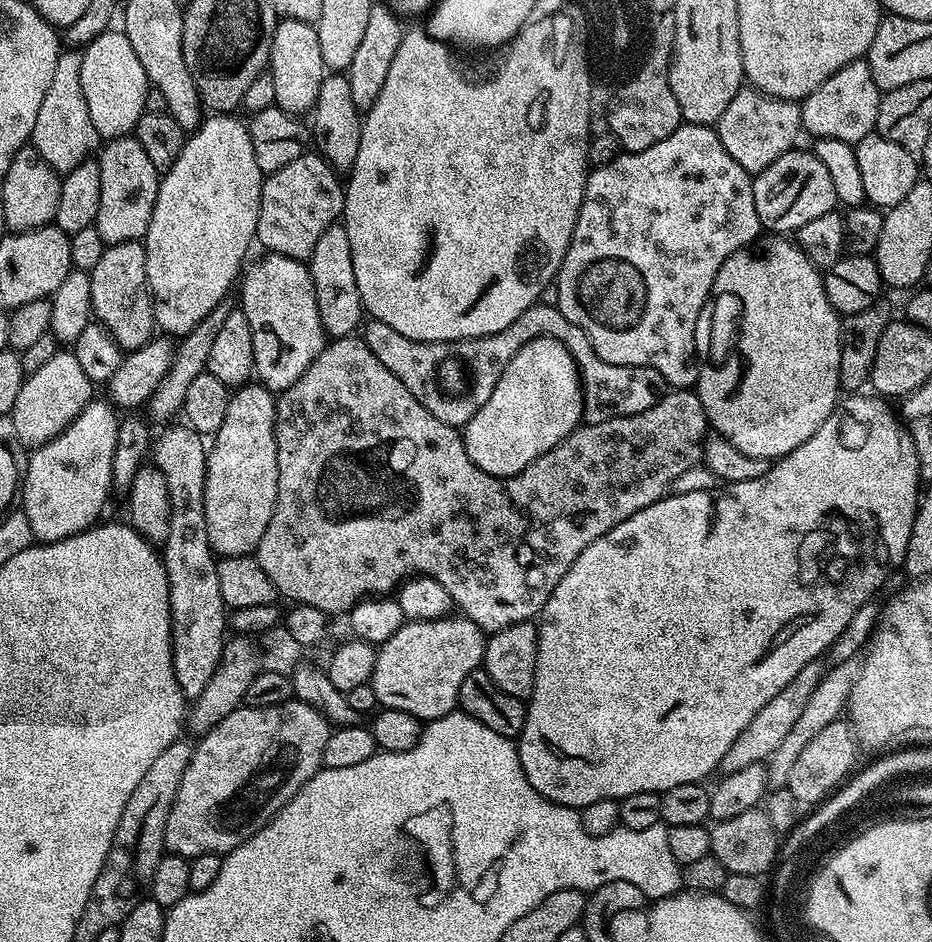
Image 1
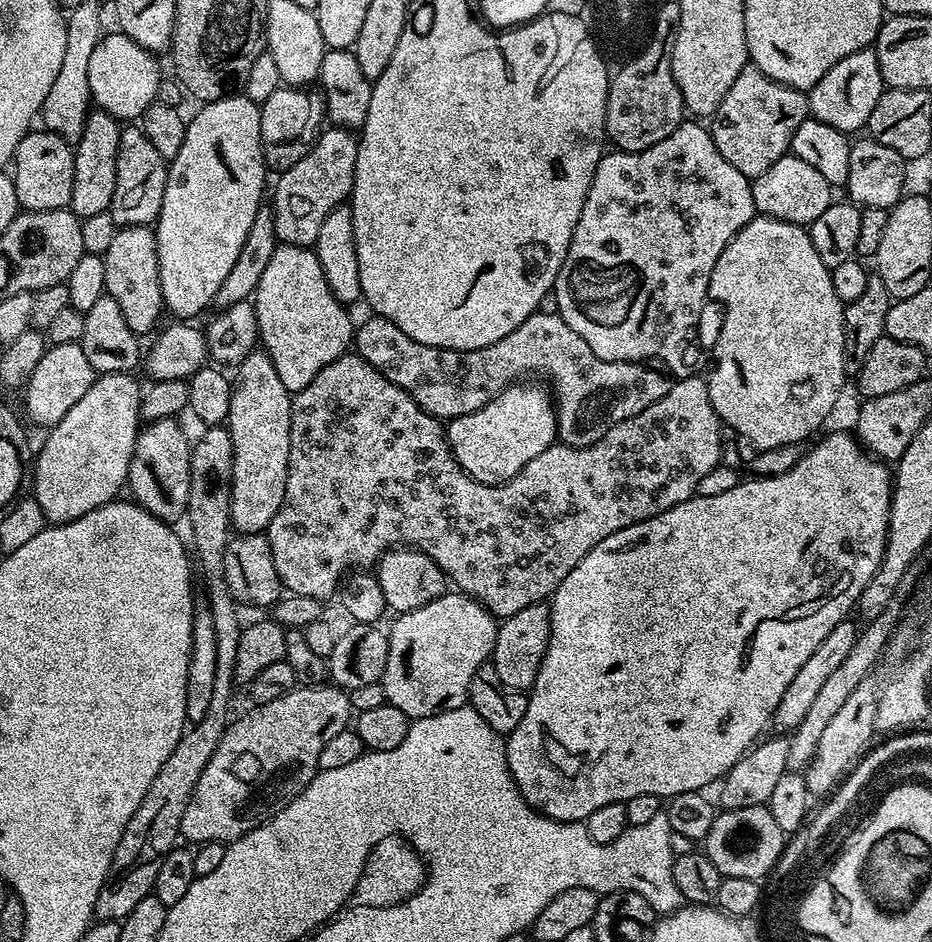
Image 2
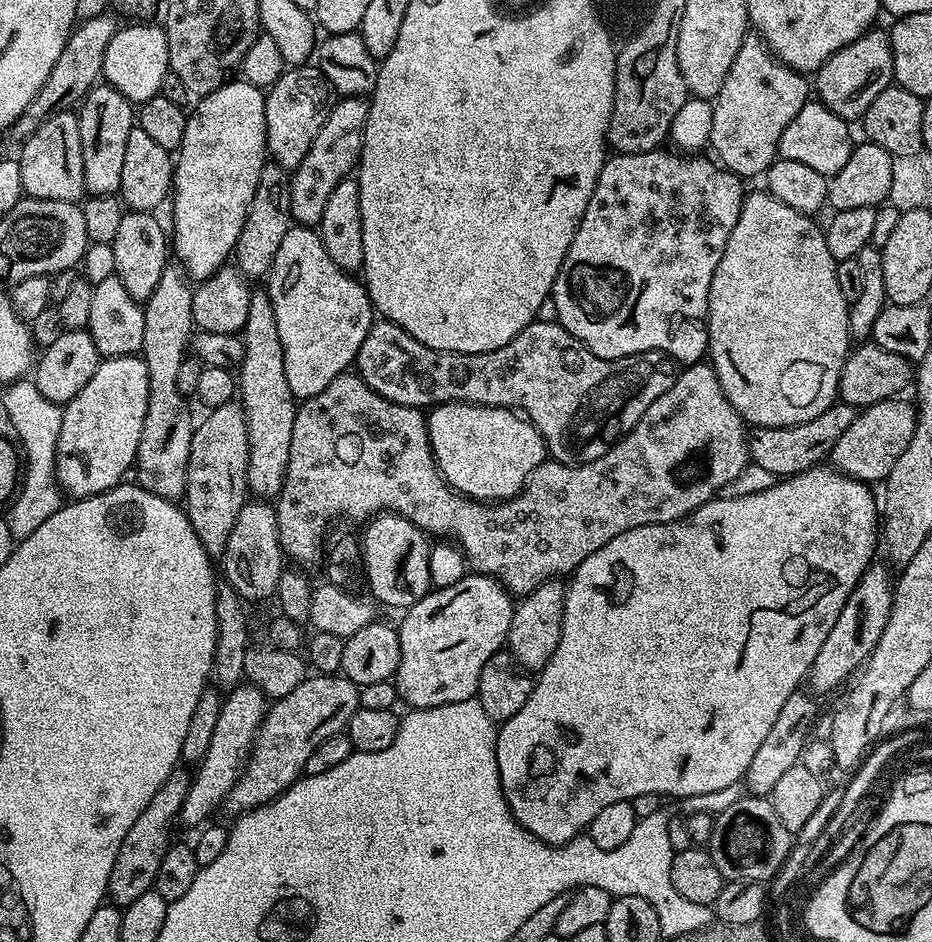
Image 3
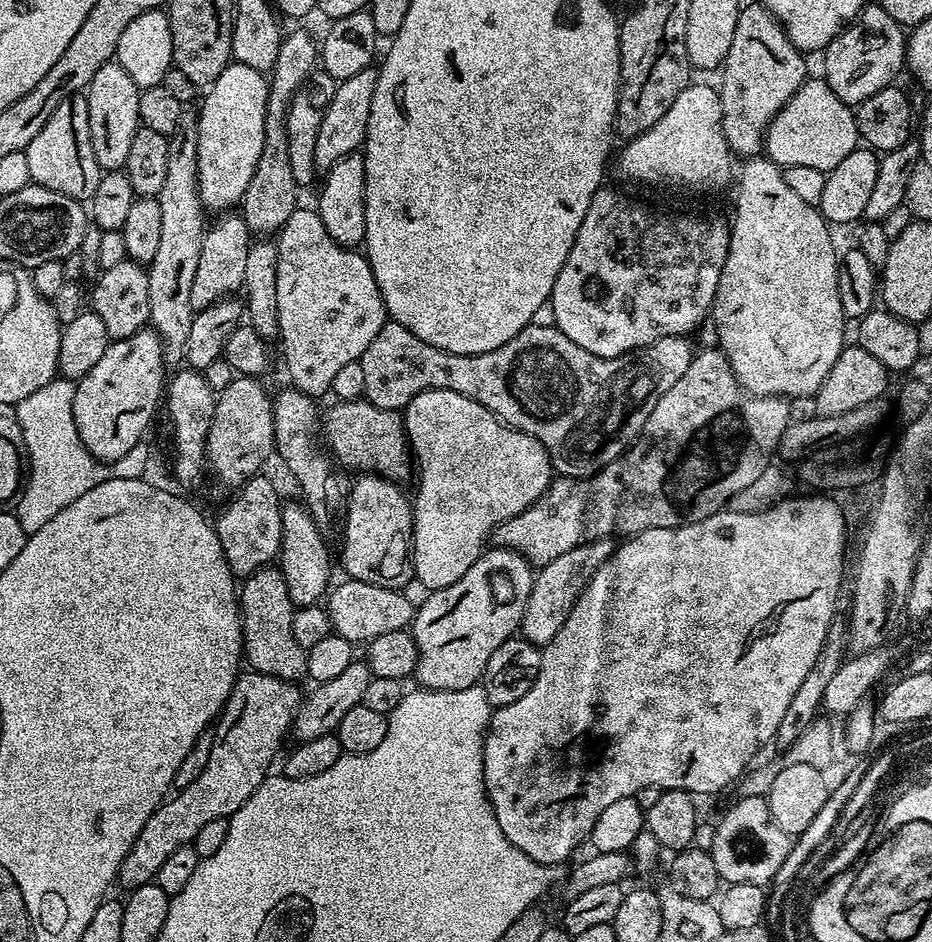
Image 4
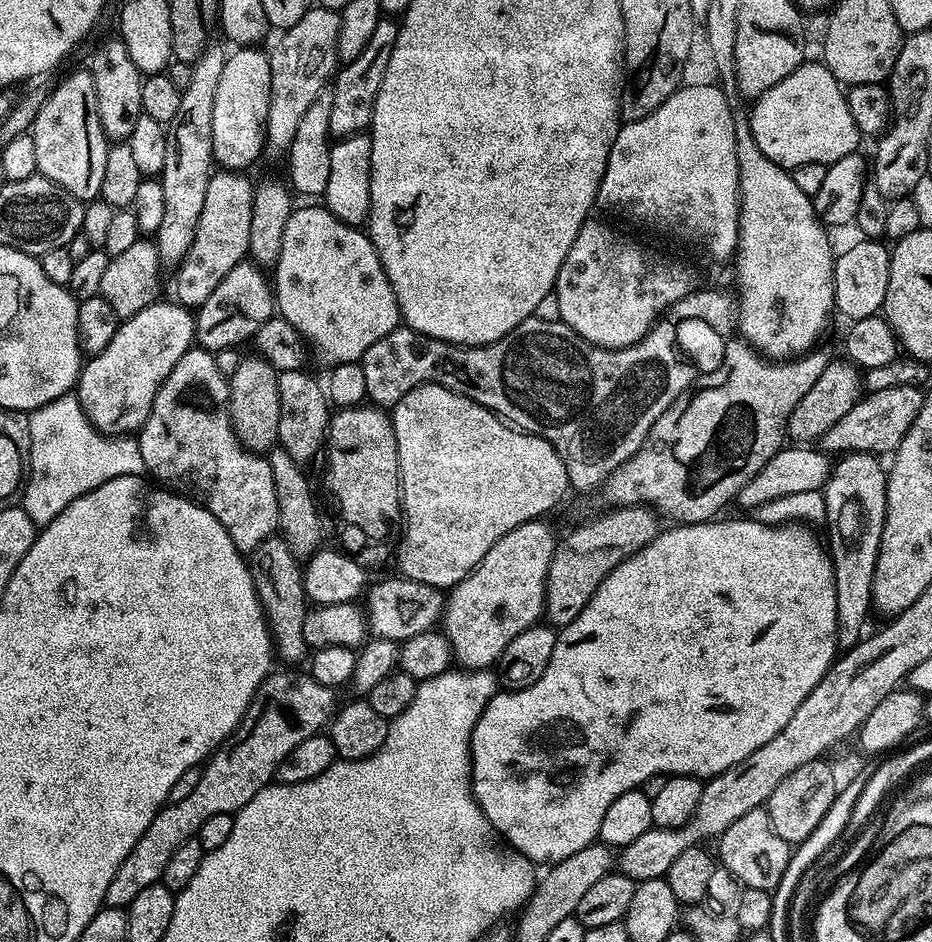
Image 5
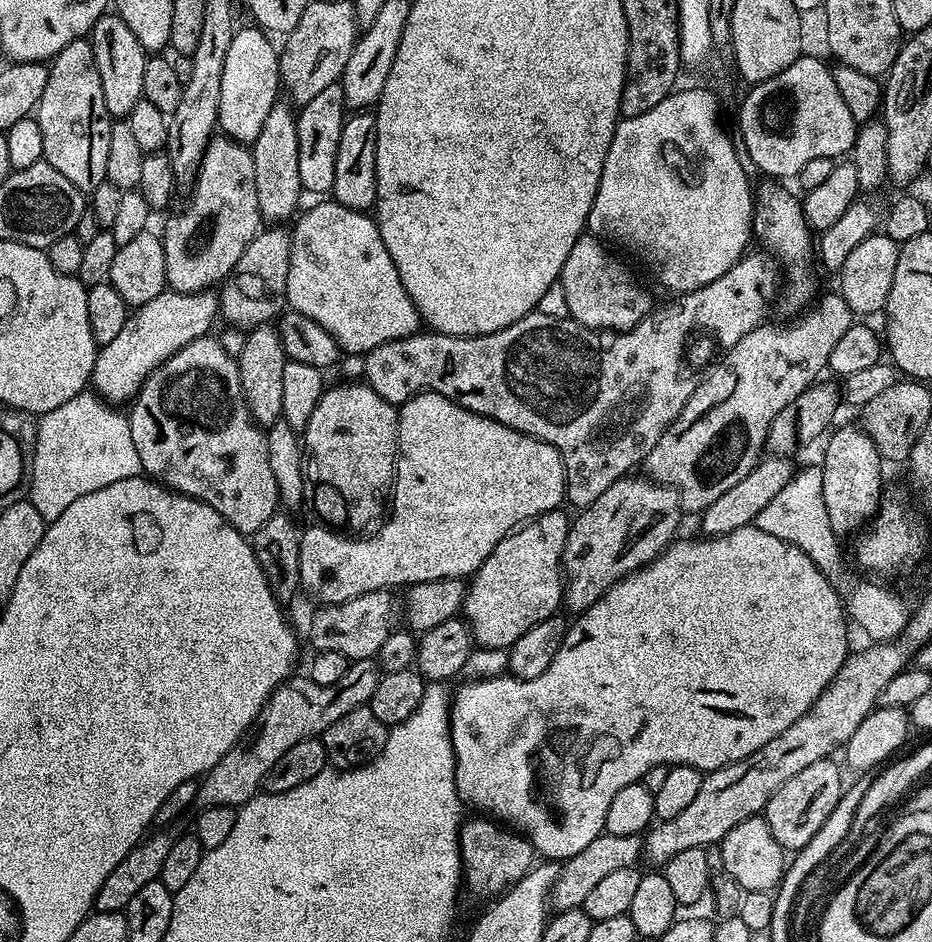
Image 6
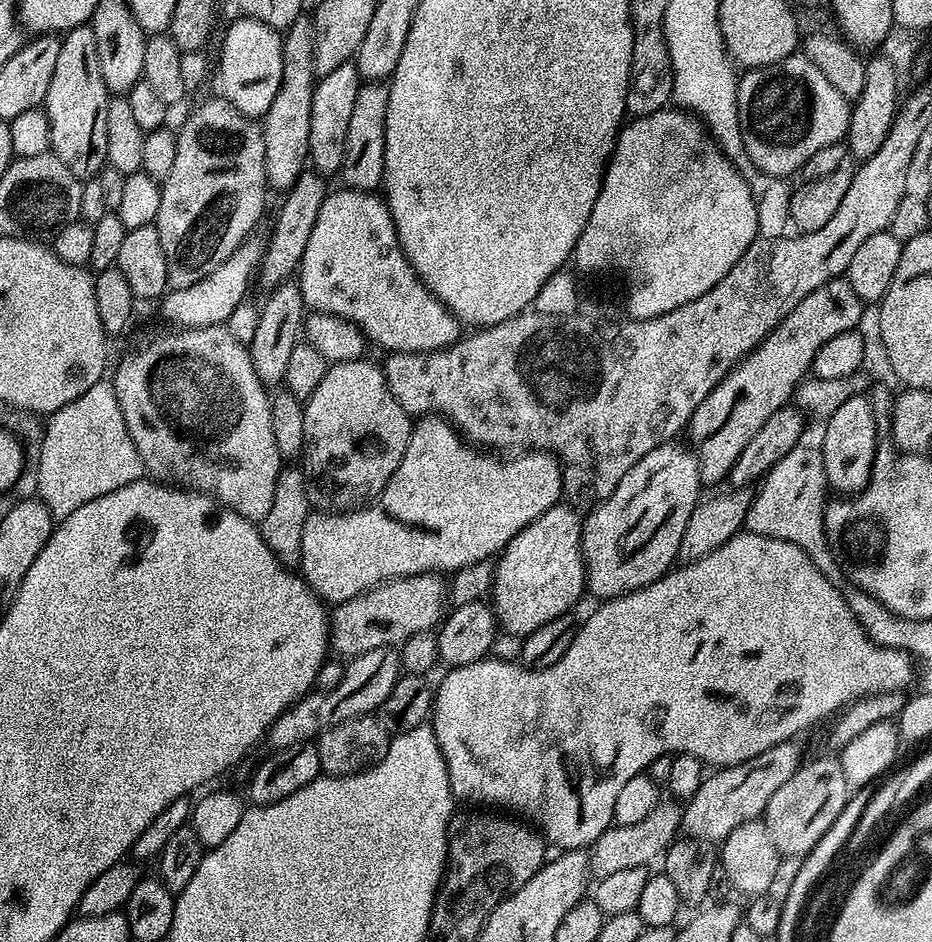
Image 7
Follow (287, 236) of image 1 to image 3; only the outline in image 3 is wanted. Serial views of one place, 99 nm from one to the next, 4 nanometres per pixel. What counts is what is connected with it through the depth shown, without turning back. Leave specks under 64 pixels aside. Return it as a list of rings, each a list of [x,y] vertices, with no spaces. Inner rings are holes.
[[[345,96],[329,107],[326,122],[318,130],[318,138],[314,138],[314,146],[306,150],[306,158],[302,158],[290,176],[290,214],[297,225],[319,225],[334,186],[353,175],[362,154],[367,117],[368,100],[362,96]]]

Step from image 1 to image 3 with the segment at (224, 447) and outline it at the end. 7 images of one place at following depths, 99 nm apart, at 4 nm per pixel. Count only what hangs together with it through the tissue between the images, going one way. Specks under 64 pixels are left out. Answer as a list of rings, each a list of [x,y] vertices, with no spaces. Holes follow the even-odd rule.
[[[253,291],[242,339],[244,358],[238,369],[238,403],[244,409],[249,434],[247,491],[256,498],[275,498],[280,495],[288,469],[290,434],[294,430],[298,401],[292,395],[290,382],[286,382],[282,338],[278,338],[274,306],[267,291]]]

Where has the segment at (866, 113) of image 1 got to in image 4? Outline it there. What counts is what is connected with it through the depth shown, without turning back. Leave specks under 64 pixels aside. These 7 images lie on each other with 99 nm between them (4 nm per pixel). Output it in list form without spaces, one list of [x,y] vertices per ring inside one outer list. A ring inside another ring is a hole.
[[[869,2],[856,19],[831,40],[823,49],[824,72],[822,78],[850,106],[866,102],[870,94],[878,94],[878,90],[889,87],[892,80],[906,68],[906,32],[879,2]]]

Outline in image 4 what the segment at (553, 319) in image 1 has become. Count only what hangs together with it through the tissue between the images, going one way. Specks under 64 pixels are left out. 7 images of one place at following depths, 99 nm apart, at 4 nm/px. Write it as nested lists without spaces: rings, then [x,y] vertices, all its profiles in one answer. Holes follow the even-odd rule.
[[[386,322],[382,326],[382,330],[378,330],[374,342],[370,342],[370,346],[366,346],[366,350],[360,355],[358,361],[360,380],[364,383],[363,399],[369,400],[374,406],[394,412],[404,409],[415,396],[426,390],[454,390],[454,394],[462,394],[482,406],[486,406],[486,410],[493,412],[508,427],[517,428],[519,432],[530,434],[535,440],[542,442],[542,446],[548,449],[548,456],[552,460],[553,469],[560,476],[575,476],[577,478],[592,476],[610,462],[614,462],[614,458],[622,455],[635,442],[642,426],[646,426],[646,418],[650,418],[650,410],[654,410],[654,406],[658,406],[658,398],[662,398],[662,394],[666,394],[666,390],[670,390],[670,386],[674,386],[674,382],[678,382],[678,378],[682,378],[682,374],[686,374],[686,366],[690,366],[694,348],[687,344],[689,341],[685,337],[664,336],[648,345],[647,348],[638,348],[634,352],[627,352],[614,358],[602,358],[598,354],[590,354],[590,350],[582,350],[582,346],[578,346],[578,342],[570,342],[570,338],[566,338],[566,334],[562,334],[556,327],[548,325],[547,328],[546,325],[540,323],[527,324],[518,334],[514,334],[514,338],[510,338],[510,342],[506,342],[506,346],[498,346],[498,350],[467,356],[466,354],[450,354],[446,350],[438,350],[438,346],[430,346],[430,342],[422,342],[422,338],[410,334],[410,330],[406,330],[406,326],[395,322]]]

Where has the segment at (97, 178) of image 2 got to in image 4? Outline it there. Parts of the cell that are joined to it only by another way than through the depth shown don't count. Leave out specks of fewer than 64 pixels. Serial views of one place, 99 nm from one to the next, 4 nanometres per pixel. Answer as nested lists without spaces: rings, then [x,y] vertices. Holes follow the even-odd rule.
[[[115,62],[102,66],[102,70],[94,74],[84,92],[89,111],[91,145],[103,171],[119,171],[128,161],[134,134],[140,126],[140,94],[141,89],[130,78],[130,74],[126,74],[126,70],[122,70],[122,66]]]

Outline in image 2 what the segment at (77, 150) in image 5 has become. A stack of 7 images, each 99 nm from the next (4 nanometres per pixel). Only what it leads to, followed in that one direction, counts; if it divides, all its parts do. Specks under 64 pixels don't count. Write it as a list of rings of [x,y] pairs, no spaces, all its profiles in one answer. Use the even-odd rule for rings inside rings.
[[[30,130],[14,150],[16,161],[11,168],[14,194],[25,212],[68,208],[74,183],[73,145],[53,131]]]

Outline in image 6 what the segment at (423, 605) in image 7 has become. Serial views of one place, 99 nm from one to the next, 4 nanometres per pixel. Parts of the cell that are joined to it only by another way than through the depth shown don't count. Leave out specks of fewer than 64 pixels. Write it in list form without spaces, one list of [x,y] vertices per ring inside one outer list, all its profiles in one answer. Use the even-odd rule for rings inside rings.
[[[388,590],[367,592],[358,598],[350,598],[341,604],[321,607],[320,613],[312,620],[312,644],[321,652],[336,651],[351,662],[371,660],[379,653],[386,638],[394,631],[392,624],[398,620],[398,608],[392,601],[393,593]]]

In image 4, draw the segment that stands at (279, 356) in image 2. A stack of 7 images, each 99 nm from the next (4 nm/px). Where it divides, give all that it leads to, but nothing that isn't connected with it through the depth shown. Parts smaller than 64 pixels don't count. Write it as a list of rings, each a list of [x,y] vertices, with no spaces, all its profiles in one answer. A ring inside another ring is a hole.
[[[296,207],[280,229],[275,246],[278,250],[278,343],[284,347],[284,368],[292,379],[289,380],[291,387],[302,390],[307,396],[320,398],[323,392],[331,390],[340,371],[351,364],[353,367],[366,346],[374,342],[378,330],[382,330],[389,319],[388,311],[384,308],[378,282],[374,282],[367,255],[334,242],[334,238],[326,234],[326,226],[322,226],[319,211]]]

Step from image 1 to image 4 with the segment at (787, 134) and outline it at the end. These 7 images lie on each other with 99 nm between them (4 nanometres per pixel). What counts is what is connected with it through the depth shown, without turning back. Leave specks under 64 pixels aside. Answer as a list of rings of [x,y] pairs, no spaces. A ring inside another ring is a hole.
[[[745,3],[738,14],[738,26],[734,26],[734,39],[730,41],[730,50],[722,65],[724,77],[718,83],[720,101],[722,102],[722,134],[726,134],[728,149],[737,157],[751,158],[761,155],[766,144],[770,122],[794,98],[794,94],[809,79],[808,64],[805,53],[790,42],[783,26],[774,18],[774,14],[763,3]]]

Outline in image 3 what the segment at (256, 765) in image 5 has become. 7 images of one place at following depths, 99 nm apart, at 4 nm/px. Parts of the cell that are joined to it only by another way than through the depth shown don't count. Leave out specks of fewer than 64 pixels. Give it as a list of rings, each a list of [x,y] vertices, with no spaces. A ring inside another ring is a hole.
[[[247,682],[231,689],[223,697],[218,722],[214,725],[214,734],[210,737],[210,750],[206,750],[195,769],[196,777],[195,774],[191,777],[188,793],[179,810],[179,823],[203,825],[209,819],[207,816],[219,804],[221,807],[227,801],[230,790],[236,785],[236,779],[245,767],[248,754],[252,751],[252,743],[256,740],[256,731],[260,729],[260,723],[264,721],[269,707],[268,697]]]

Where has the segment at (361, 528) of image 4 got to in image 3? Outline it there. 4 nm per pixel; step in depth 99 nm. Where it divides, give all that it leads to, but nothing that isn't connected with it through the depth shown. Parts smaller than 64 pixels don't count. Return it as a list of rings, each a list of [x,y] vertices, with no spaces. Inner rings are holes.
[[[382,512],[371,517],[363,528],[364,575],[367,591],[372,591],[371,599],[376,602],[381,600],[388,608],[407,610],[414,607],[432,588],[428,565],[429,537],[414,526],[414,522],[394,512]]]

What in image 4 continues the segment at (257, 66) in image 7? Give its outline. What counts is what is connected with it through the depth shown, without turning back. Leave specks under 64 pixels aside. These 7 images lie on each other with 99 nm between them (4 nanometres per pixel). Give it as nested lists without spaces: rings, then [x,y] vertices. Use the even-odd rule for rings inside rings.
[[[233,62],[228,65],[226,70],[222,70],[222,74],[218,74],[218,78],[207,89],[208,92],[199,101],[200,112],[196,119],[196,137],[198,138],[198,182],[200,183],[200,203],[204,205],[209,213],[216,212],[215,214],[223,213],[231,204],[239,205],[244,199],[246,194],[246,186],[250,186],[250,178],[254,178],[254,166],[258,166],[258,158],[262,154],[262,138],[264,137],[264,127],[266,126],[266,102],[268,101],[268,80],[265,73],[258,70],[251,69],[250,66]]]

